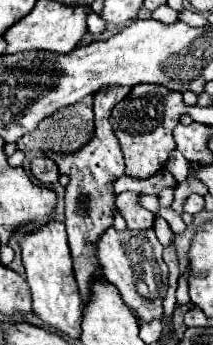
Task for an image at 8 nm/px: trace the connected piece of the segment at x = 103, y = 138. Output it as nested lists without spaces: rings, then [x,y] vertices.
[[[101,87],[97,95],[93,95],[93,113],[95,113],[95,133],[93,139],[73,155],[57,155],[45,151],[45,155],[53,157],[59,171],[69,175],[69,185],[65,189],[65,225],[69,233],[69,249],[73,257],[73,269],[75,279],[79,285],[79,293],[83,301],[91,295],[91,283],[101,275],[99,261],[95,259],[95,243],[97,239],[113,225],[113,213],[115,213],[115,195],[113,195],[113,181],[123,175],[123,155],[121,147],[117,143],[117,137],[111,131],[109,113],[111,109],[125,99],[125,95],[131,91],[131,87]]]

